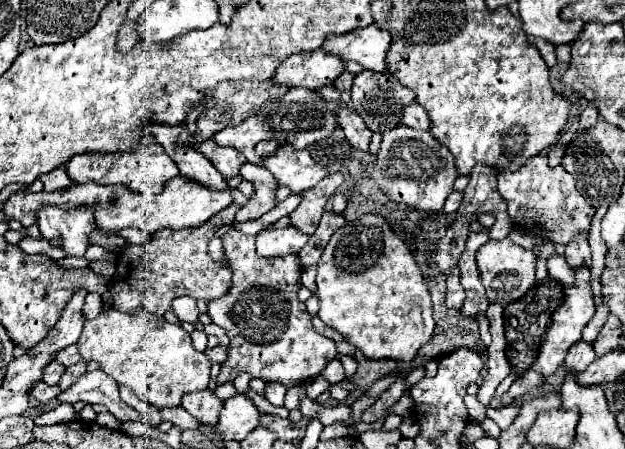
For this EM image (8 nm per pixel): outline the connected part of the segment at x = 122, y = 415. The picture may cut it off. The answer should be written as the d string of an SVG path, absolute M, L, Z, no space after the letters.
M95 370L95 372L87 372L85 376L81 376L69 390L61 392L59 396L61 402L89 402L89 404L105 404L109 408L109 412L119 420L119 422L143 422L149 424L149 420L143 418L141 412L137 412L135 408L127 406L121 398L119 398L119 390L115 380L111 380L105 372Z

